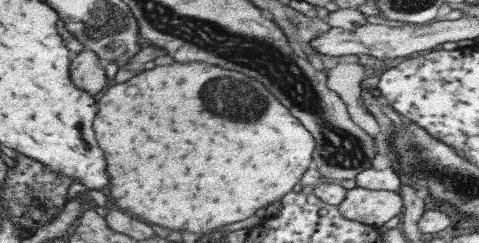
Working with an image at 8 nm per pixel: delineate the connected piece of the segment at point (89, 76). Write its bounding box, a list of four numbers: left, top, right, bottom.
[72,49,108,94]

